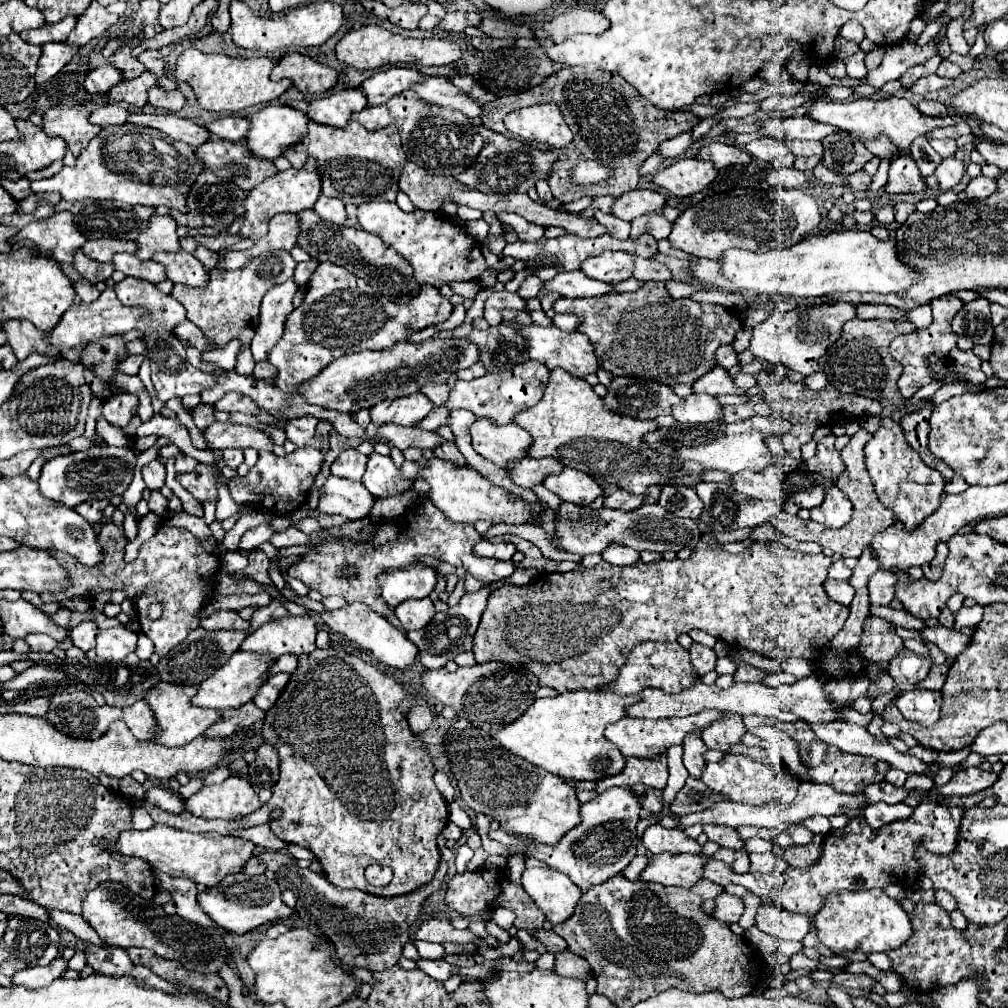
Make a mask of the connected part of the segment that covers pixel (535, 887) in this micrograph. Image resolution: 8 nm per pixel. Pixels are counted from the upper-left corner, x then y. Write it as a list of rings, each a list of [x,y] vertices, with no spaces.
[[[526,868],[522,886],[552,924],[568,920],[582,896],[582,890],[554,868]]]

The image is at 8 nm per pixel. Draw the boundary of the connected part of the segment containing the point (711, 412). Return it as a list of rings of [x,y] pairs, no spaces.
[[[690,394],[684,404],[672,408],[672,416],[678,422],[714,422],[722,416],[722,404],[710,394]]]

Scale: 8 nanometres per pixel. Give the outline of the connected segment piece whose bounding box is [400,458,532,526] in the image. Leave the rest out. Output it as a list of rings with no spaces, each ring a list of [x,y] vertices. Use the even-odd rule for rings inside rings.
[[[432,458],[430,468],[420,468],[416,462],[404,462],[400,472],[404,474],[404,478],[410,478],[410,476],[414,480],[424,478],[432,486],[428,496],[452,522],[474,524],[476,520],[488,520],[492,524],[502,522],[502,524],[518,526],[518,524],[530,522],[530,518],[532,518],[532,508],[528,508],[528,504],[524,504],[524,500],[510,500],[508,490],[492,484],[490,480],[486,480],[480,472],[476,472],[470,466],[456,468],[450,462]]]

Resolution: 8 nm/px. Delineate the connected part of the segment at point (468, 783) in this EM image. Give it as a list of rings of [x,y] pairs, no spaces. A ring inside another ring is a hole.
[[[456,720],[446,734],[446,754],[462,800],[474,810],[502,824],[502,830],[518,836],[534,836],[542,844],[556,844],[564,832],[580,824],[580,802],[566,780],[512,756],[490,732],[474,728],[468,720]]]

